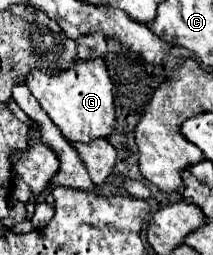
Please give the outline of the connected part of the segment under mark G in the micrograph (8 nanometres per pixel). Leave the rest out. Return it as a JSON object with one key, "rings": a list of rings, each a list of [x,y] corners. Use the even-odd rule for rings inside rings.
{"rings":[[[102,58],[78,60],[74,68],[62,70],[58,74],[48,74],[42,70],[32,70],[26,76],[26,86],[38,100],[42,110],[60,128],[62,136],[72,142],[90,142],[94,138],[106,138],[114,130],[114,94],[112,80],[108,76]]]}

